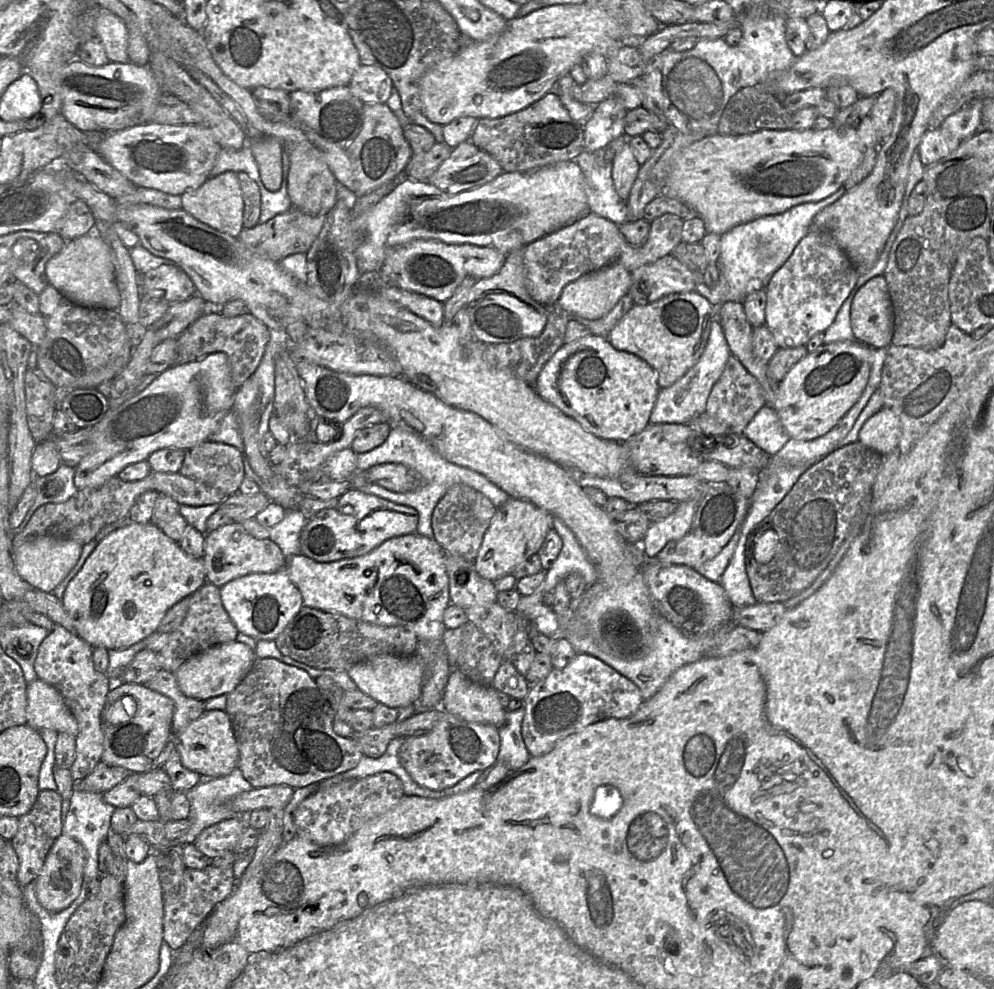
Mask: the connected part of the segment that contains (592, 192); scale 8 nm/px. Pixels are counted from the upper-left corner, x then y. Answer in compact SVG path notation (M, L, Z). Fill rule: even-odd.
M582 150L574 160L586 177L589 212L621 225L629 220L627 201L623 201L614 188L612 163L598 164L597 157L597 152Z

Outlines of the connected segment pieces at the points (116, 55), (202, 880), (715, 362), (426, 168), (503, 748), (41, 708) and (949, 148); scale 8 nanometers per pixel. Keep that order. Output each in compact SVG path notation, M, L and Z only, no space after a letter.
M97 8L94 17L94 34L102 42L110 61L123 64L129 61L128 29L121 18Z
M207 866L204 869L187 868L184 872L184 894L182 896L163 895L164 940L169 947L178 950L207 918L215 906L226 899L235 889L236 878L233 867Z
M714 320L707 345L697 363L672 386L660 389L649 425L688 424L695 417L703 414L710 392L723 373L730 355L722 327L718 320Z
M445 142L436 143L427 152L412 154L403 173L407 179L427 181L451 152L452 148Z
M524 705L518 710L507 711L505 722L499 727L501 742L497 760L505 762L509 772L521 768L531 757L521 734L524 715Z
M36 678L27 684L27 725L34 729L52 729L77 736L77 720L59 690Z
M941 127L930 128L922 137L918 151L922 164L931 165L952 153L960 140Z

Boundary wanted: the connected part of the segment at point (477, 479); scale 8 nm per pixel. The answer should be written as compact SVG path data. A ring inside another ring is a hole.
M393 426L383 444L362 454L357 454L357 471L365 471L369 468L386 463L399 463L413 470L420 479L420 485L409 492L395 492L384 487L369 483L356 489L376 495L396 504L406 505L416 509L418 523L416 533L433 538L432 513L447 490L457 484L469 486L485 495L496 507L503 505L510 496L501 488L492 483L484 475L466 467L459 466L443 458L428 442L416 433L402 426Z

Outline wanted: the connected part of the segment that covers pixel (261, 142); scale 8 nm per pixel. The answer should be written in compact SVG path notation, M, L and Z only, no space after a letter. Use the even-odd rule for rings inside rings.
M266 136L249 143L263 184L268 190L277 191L282 183L283 144L275 138Z

